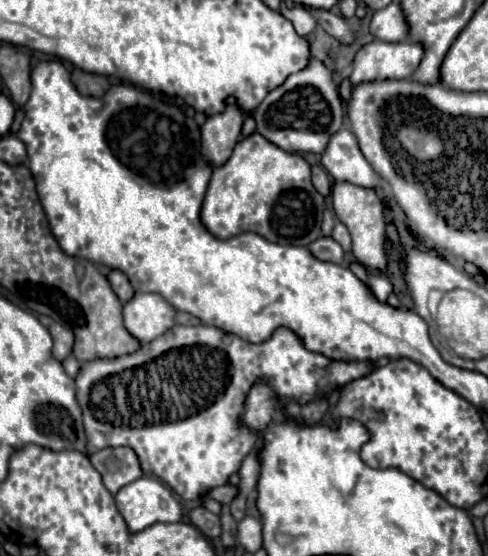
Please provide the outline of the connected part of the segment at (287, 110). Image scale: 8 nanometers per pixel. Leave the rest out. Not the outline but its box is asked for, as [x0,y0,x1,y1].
[252,59,344,153]

